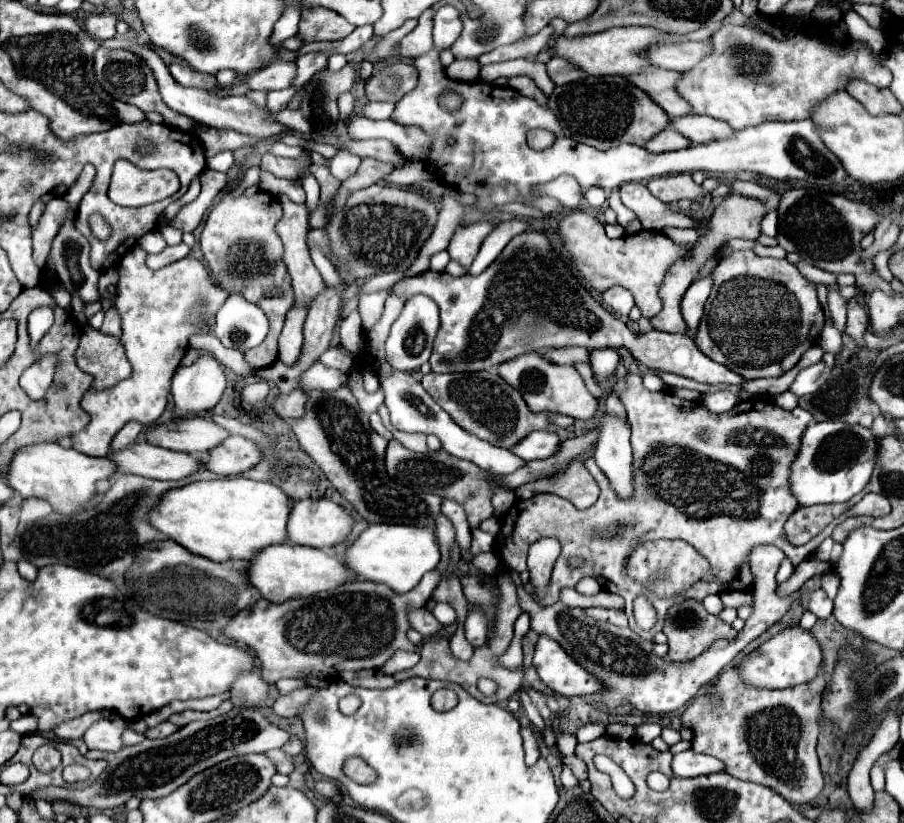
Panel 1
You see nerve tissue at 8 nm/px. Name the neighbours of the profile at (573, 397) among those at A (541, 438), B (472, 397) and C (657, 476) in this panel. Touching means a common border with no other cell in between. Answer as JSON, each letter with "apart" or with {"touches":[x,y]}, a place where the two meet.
{"A":"apart","B":{"touches":[520,394]},"C":"apart"}

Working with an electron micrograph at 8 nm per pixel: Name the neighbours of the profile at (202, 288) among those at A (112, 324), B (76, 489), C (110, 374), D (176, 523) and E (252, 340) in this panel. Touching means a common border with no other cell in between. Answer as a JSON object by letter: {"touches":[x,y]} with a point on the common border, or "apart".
{"A":{"touches":[120,320]},"B":{"touches":[88,454]},"C":{"touches":[125,377]},"D":"apart","E":{"touches":[216,312]}}

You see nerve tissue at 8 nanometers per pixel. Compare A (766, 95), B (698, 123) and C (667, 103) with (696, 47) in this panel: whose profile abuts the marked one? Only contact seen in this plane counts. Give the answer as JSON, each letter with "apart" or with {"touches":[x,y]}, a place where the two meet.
{"A":{"touches":[702,58]},"B":"apart","C":{"touches":[666,68]}}

